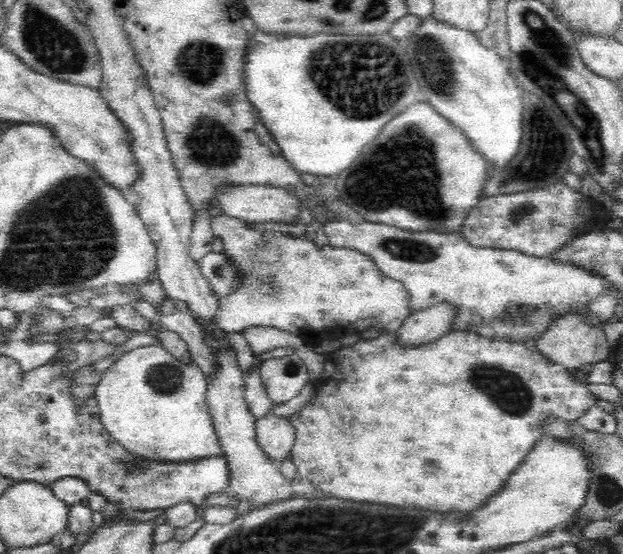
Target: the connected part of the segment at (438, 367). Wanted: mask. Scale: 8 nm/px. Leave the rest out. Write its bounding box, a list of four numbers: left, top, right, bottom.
[287,329,596,511]

